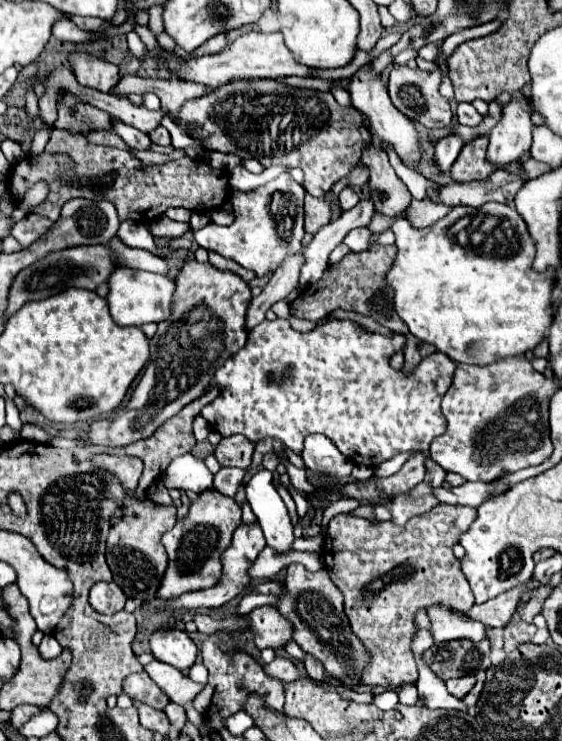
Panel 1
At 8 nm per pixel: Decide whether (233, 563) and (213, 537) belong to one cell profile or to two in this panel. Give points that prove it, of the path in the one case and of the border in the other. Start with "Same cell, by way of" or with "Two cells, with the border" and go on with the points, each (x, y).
Two cells, with the border (187, 593), (207, 590), (221, 582), (223, 576), (222, 554), (230, 547), (233, 533), (238, 528), (239, 523), (241, 523)

